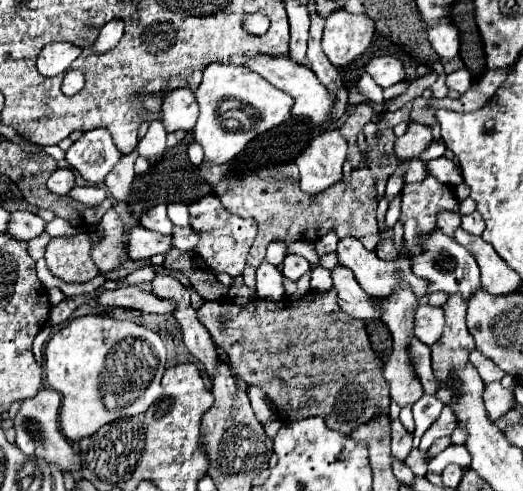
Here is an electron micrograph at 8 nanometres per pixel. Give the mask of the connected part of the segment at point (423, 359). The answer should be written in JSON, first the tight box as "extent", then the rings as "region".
{"extent":[411,340,439,394],"region":[[[411,340],[411,356],[413,356],[413,364],[415,364],[415,370],[421,378],[421,384],[425,388],[425,394],[435,394],[439,384],[433,376],[433,370],[431,370],[431,350],[429,346],[425,346],[423,342],[419,340]]]}

